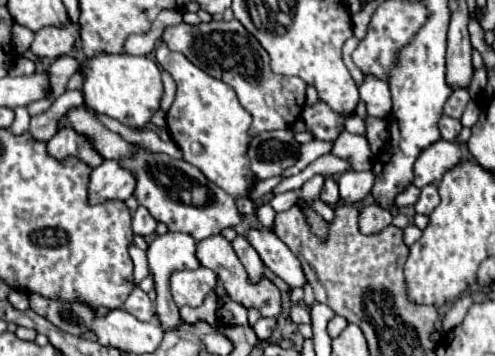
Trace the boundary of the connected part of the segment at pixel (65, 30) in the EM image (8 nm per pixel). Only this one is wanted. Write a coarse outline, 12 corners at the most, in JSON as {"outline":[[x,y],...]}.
{"outline":[[43,27],[35,33],[31,51],[57,59],[71,53],[77,27]]}

